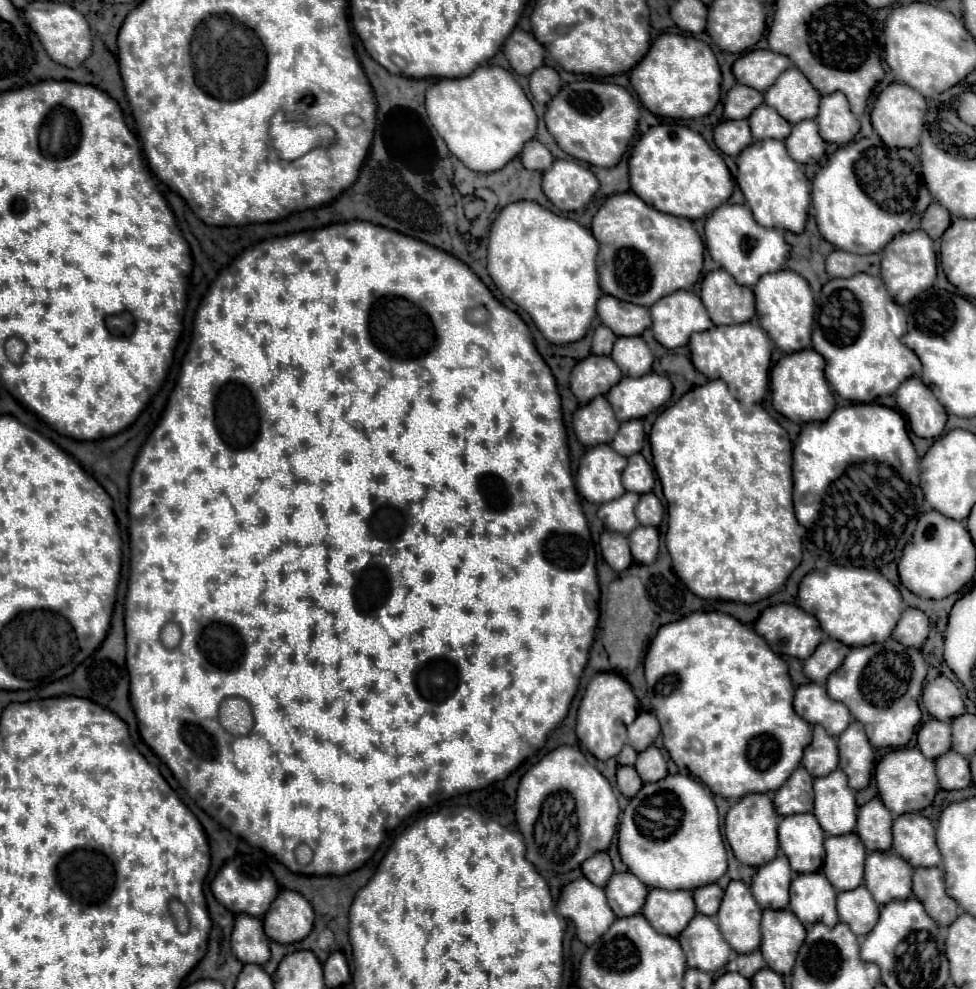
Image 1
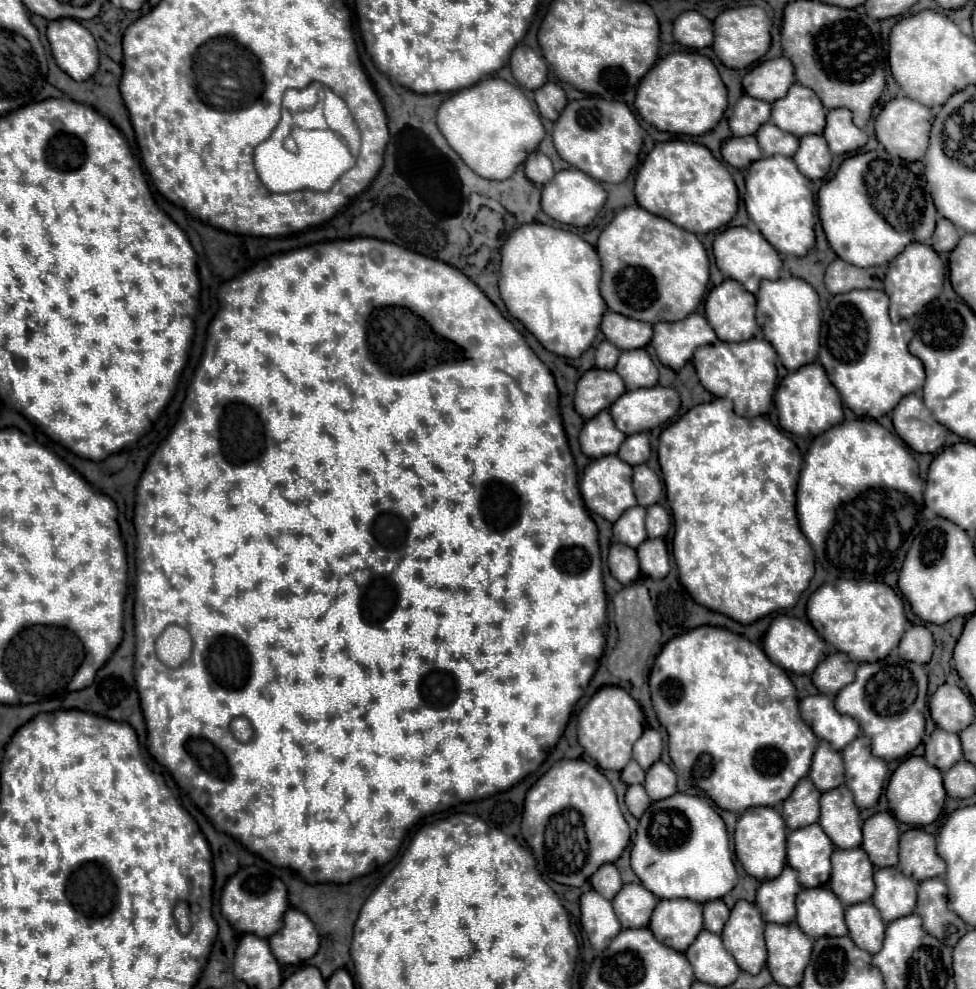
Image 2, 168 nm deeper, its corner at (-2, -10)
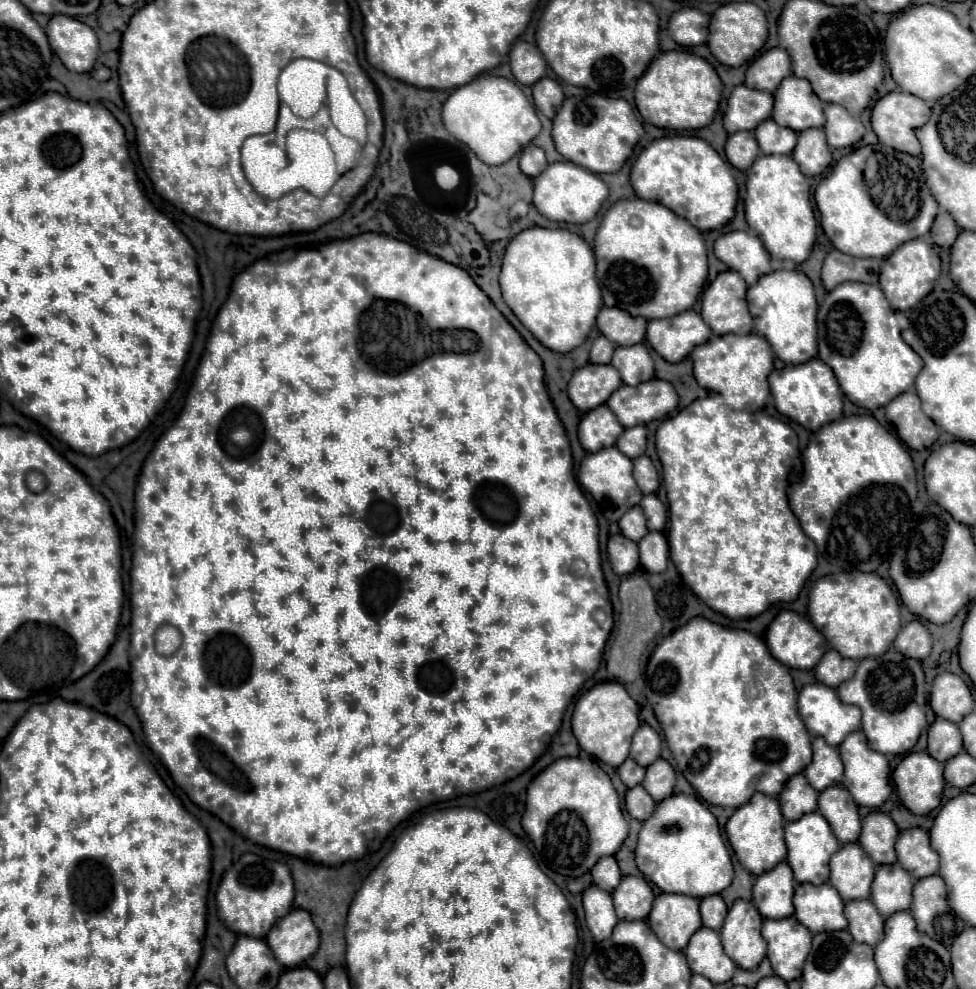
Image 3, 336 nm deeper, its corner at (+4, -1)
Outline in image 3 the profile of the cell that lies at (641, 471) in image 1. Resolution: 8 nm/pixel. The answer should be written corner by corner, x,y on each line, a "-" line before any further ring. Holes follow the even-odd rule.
640,455
634,459
634,475
636,475
636,483
644,495
654,493
660,485
658,471
648,455

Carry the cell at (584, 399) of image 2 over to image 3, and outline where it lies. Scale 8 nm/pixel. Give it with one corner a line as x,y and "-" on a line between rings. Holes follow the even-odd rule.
588,363
574,371
568,383
568,397
580,411
592,411
622,385
618,371
612,365

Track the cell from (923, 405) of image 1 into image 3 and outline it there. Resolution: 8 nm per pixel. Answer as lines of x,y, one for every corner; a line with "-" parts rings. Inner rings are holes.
904,391
886,405
886,419
894,425
898,437
912,449
926,449
938,439
938,427
920,407
916,391

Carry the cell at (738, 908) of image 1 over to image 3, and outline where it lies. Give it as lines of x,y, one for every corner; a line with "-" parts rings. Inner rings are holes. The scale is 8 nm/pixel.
736,899
720,929
722,945
728,957
742,969
756,969
766,955
766,943
760,935
762,915
752,901

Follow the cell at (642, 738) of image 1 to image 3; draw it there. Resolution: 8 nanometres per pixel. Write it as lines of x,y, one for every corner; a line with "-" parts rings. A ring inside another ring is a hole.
642,723
632,737
630,757
636,759
636,763
640,763
642,767
648,767
660,757
660,737
648,723

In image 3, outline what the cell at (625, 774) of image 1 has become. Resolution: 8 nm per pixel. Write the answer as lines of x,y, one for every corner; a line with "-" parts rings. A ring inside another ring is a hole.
636,785
636,787
632,787
632,789
626,791
624,805
626,805
626,811
628,811
634,819
638,819
638,821
648,819
648,817
652,815
654,807
656,807
654,799
644,791
642,785

